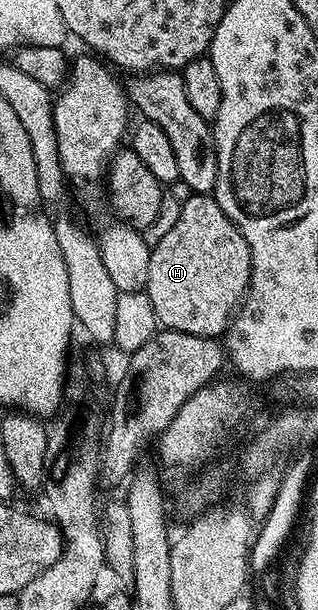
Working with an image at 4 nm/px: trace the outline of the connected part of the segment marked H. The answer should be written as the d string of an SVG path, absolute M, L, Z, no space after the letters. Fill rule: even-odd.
M190 193L165 235L152 243L144 293L164 329L217 338L249 289L251 254L247 240L208 194Z

